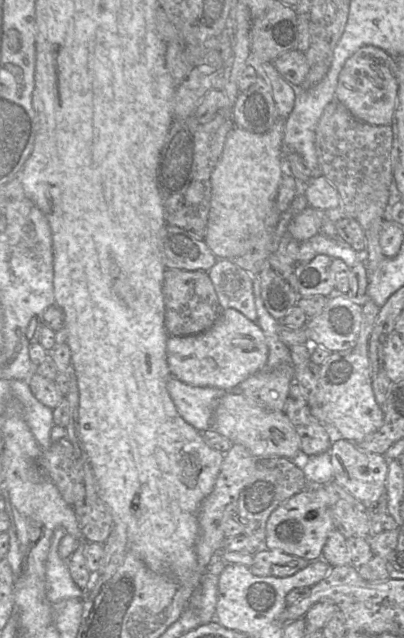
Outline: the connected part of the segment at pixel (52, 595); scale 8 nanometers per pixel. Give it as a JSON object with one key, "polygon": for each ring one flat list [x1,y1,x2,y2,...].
{"polygon":[[63,529,54,531,46,558,46,597,52,604,71,598,82,599,85,595,84,590,72,579,65,561,59,555,58,545,64,533]]}

